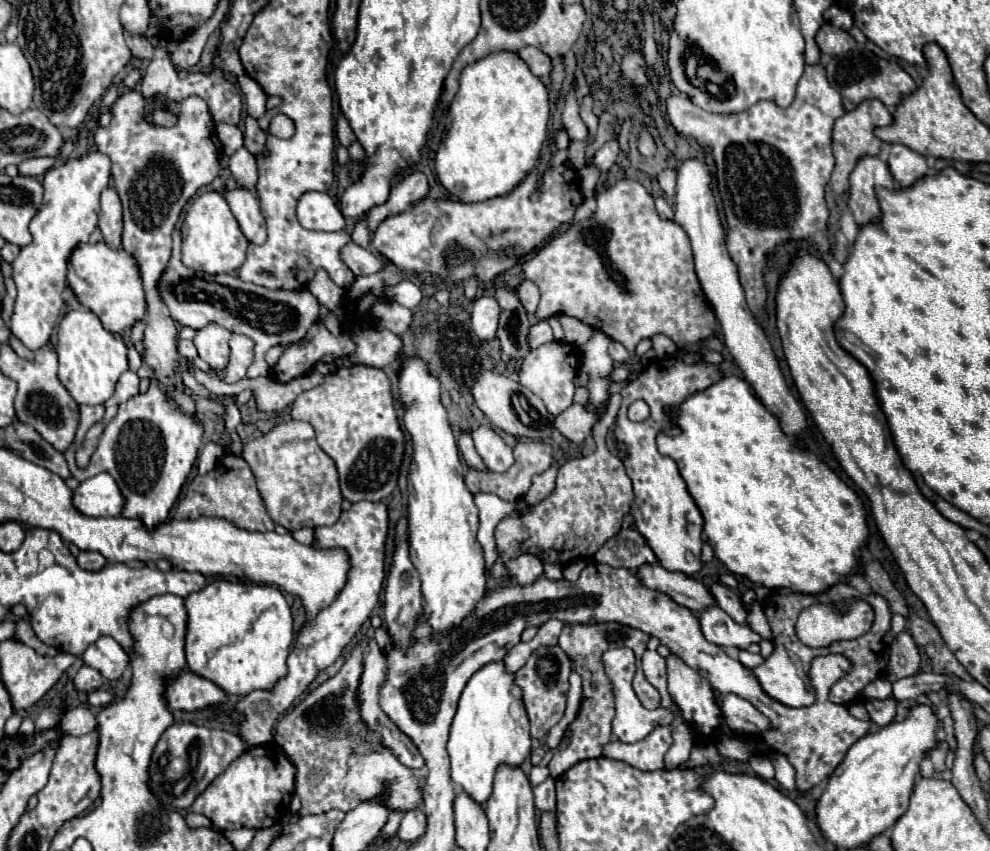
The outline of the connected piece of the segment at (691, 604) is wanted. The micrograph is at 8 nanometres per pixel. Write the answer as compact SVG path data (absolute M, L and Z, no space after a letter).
M641 566L637 570L637 576L647 588L669 594L677 604L693 610L695 614L701 614L707 608L715 606L709 590L699 580L683 572L671 572L663 566Z

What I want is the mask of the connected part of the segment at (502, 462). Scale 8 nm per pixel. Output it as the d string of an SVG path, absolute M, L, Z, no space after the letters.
M479 426L471 432L471 436L479 456L491 472L507 472L509 466L515 464L513 448L507 446L505 440L497 436L489 426Z

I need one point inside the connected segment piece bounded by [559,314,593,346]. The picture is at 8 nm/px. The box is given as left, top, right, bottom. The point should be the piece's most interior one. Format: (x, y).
(576, 332)

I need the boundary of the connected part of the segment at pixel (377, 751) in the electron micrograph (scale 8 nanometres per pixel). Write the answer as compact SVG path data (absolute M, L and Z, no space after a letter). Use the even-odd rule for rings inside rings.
M355 648L333 678L315 688L301 706L277 724L275 742L301 776L301 792L297 792L295 776L295 794L301 798L301 810L295 812L291 820L297 820L299 814L325 814L333 808L353 810L359 802L369 802L379 796L385 796L383 804L393 812L407 812L423 804L423 794L413 770L405 768L389 750L379 746L381 736L365 728L357 714L355 690L357 678L361 676L361 658L361 648ZM293 714L301 714L301 722L295 722Z

